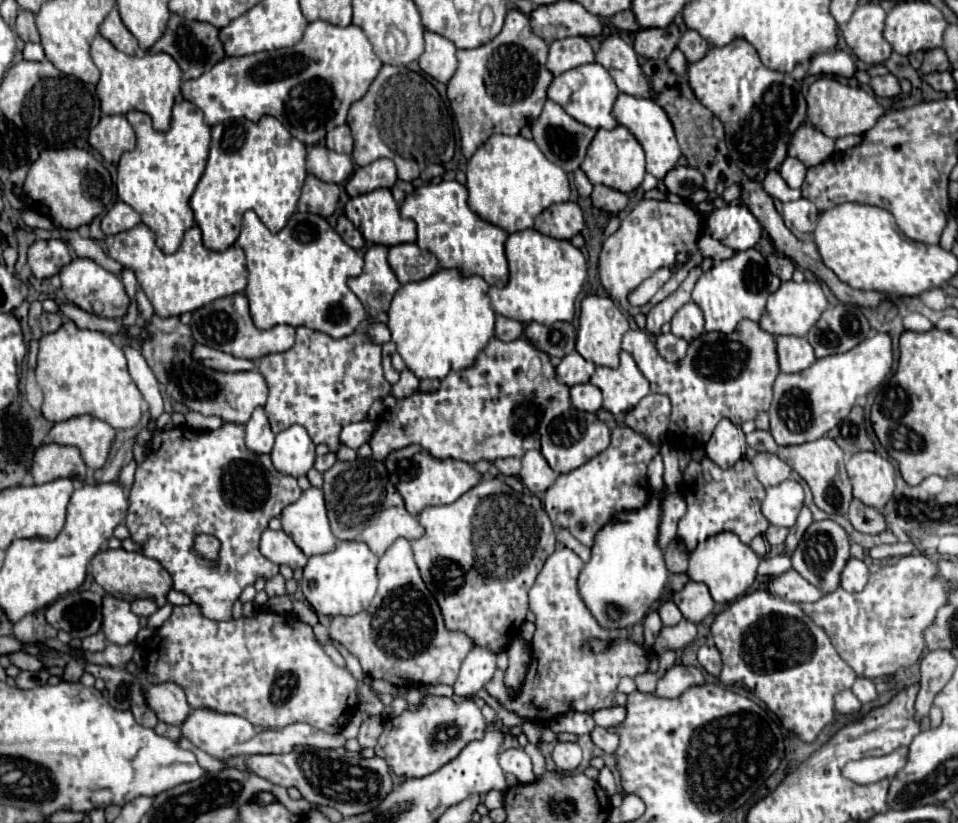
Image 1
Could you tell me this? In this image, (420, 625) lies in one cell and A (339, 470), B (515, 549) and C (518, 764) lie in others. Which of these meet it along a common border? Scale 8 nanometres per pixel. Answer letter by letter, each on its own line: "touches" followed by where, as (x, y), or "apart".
A: touches (395, 540)
B: touches (440, 607)
C: apart

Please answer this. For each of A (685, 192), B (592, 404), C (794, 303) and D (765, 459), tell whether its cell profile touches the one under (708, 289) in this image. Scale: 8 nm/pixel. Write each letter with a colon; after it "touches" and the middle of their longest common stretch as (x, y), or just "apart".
A: apart
B: apart
C: touches (767, 300)
D: apart

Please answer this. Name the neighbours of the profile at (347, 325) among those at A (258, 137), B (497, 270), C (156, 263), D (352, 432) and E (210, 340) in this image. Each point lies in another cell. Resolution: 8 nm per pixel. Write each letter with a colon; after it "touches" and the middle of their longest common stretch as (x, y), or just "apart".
A: touches (262, 222)
B: apart
C: touches (246, 265)
D: apart
E: touches (269, 328)

